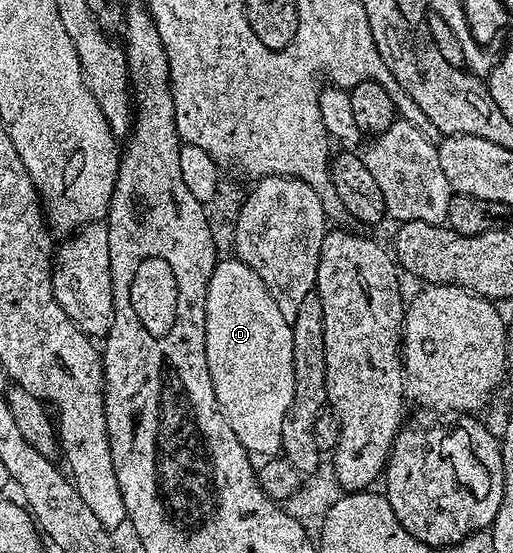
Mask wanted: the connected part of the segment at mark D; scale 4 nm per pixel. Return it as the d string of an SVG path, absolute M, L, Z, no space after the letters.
M236 259L218 260L207 287L205 304L205 354L211 383L215 387L215 399L225 414L235 439L251 455L261 459L273 459L281 453L283 419L295 395L295 367L293 366L293 327L283 319L271 291L259 279L259 275L247 263Z

